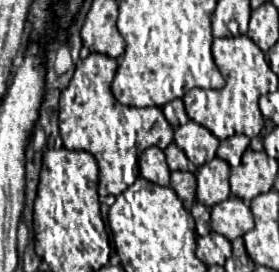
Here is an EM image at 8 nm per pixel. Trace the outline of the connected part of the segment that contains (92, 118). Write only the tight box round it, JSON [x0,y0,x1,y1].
[60,52,172,196]

